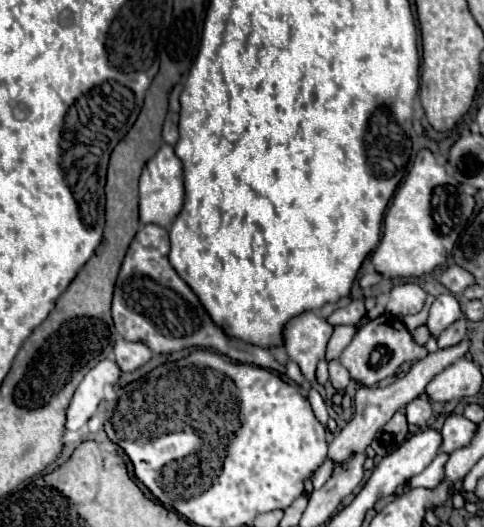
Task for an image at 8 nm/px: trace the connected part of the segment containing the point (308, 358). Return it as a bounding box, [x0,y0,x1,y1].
[282,311,334,385]

